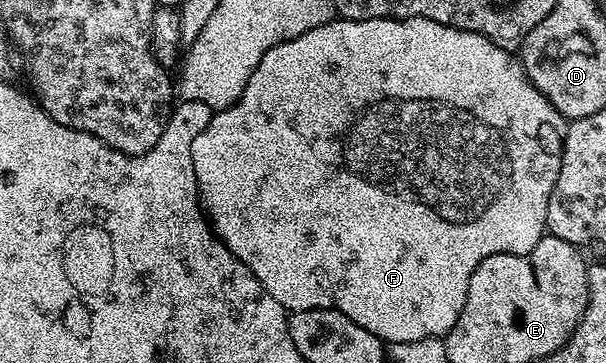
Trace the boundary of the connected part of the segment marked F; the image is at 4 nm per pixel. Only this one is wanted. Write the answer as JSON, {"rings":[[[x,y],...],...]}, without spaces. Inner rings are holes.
{"rings":[[[384,17],[383,19],[363,19],[362,21],[334,19],[295,39],[287,39],[265,52],[263,59],[259,59],[251,79],[247,79],[247,87],[241,98],[225,109],[216,110],[207,123],[207,127],[203,127],[203,131],[199,131],[199,135],[195,135],[195,139],[191,143],[191,159],[197,180],[197,192],[213,232],[253,272],[255,279],[259,279],[259,283],[263,283],[263,287],[267,291],[267,295],[271,295],[271,299],[279,302],[286,311],[338,309],[343,315],[347,315],[347,319],[351,319],[355,323],[359,323],[359,327],[371,331],[371,335],[375,335],[382,343],[398,345],[428,337],[444,338],[445,334],[451,331],[451,327],[455,327],[455,323],[463,311],[463,303],[467,303],[467,287],[475,267],[479,267],[479,263],[483,259],[496,253],[514,253],[515,255],[529,253],[531,247],[535,247],[535,243],[539,243],[539,239],[546,232],[547,203],[551,199],[555,179],[559,179],[566,128],[566,118],[562,117],[559,111],[555,111],[552,103],[529,81],[529,76],[521,66],[520,60],[510,50],[491,43],[491,39],[487,39],[483,35],[456,29],[443,23],[435,23],[435,19],[426,17]]]}

